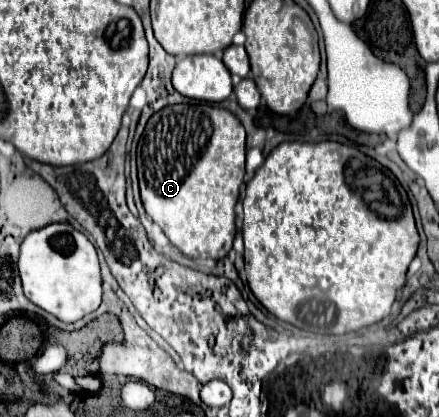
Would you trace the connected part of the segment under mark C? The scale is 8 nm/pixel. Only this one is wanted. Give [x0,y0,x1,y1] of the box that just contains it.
[136,103,246,259]

